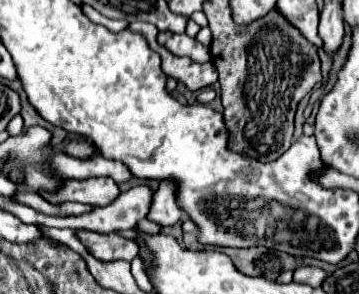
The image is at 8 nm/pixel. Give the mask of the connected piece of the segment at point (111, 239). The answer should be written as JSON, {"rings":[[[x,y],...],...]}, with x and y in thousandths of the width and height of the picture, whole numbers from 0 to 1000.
{"rings":[[[217,786],[217,806],[279,888],[329,888],[329,881],[368,888],[384,867],[384,833],[323,793],[279,799],[256,786]]]}

